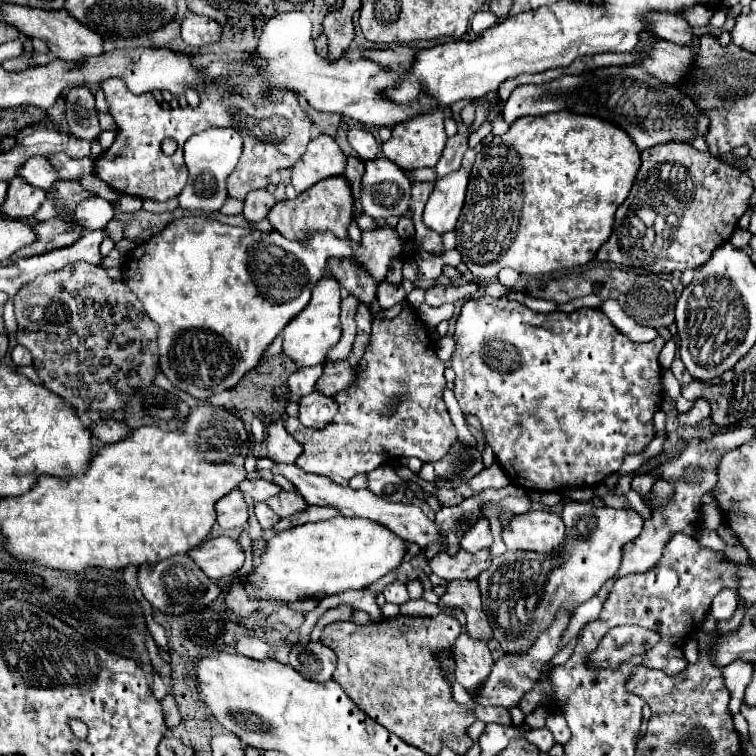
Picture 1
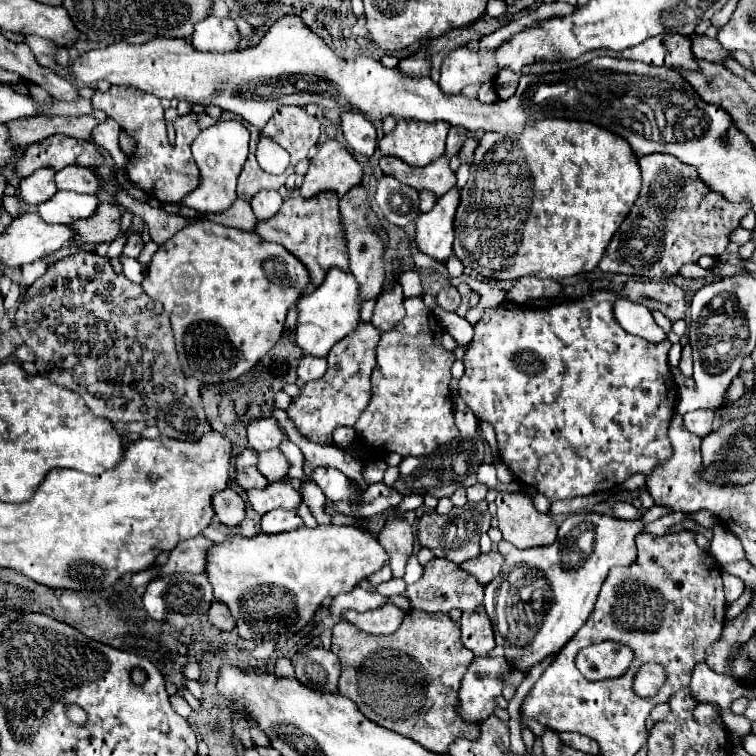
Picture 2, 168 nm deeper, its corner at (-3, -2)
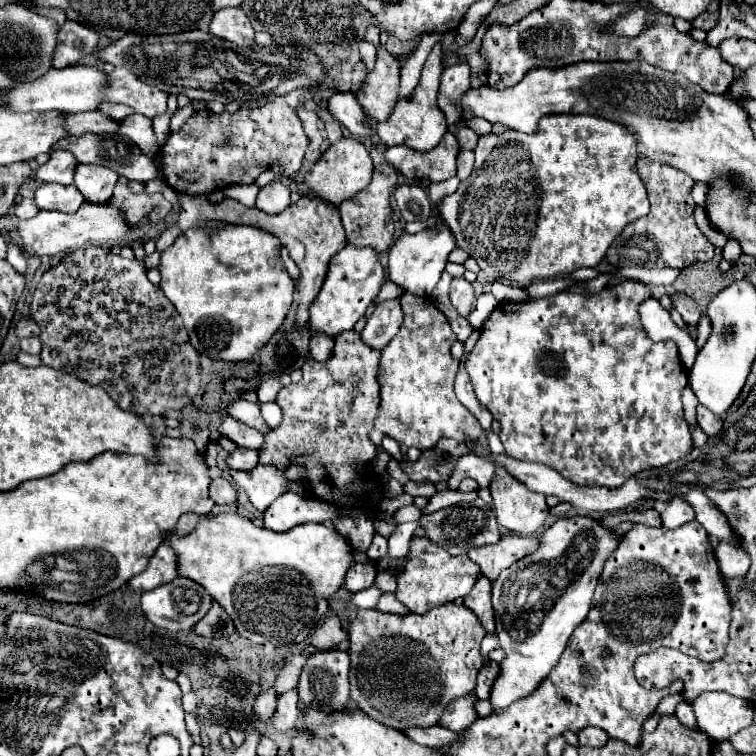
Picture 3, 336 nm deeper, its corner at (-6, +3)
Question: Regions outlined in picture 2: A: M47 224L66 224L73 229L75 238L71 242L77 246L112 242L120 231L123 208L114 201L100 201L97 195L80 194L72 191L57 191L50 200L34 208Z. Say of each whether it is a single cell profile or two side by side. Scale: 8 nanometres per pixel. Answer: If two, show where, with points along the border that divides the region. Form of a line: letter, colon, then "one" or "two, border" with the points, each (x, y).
A: two, border (100, 201), (91, 215), (76, 219), (68, 225)

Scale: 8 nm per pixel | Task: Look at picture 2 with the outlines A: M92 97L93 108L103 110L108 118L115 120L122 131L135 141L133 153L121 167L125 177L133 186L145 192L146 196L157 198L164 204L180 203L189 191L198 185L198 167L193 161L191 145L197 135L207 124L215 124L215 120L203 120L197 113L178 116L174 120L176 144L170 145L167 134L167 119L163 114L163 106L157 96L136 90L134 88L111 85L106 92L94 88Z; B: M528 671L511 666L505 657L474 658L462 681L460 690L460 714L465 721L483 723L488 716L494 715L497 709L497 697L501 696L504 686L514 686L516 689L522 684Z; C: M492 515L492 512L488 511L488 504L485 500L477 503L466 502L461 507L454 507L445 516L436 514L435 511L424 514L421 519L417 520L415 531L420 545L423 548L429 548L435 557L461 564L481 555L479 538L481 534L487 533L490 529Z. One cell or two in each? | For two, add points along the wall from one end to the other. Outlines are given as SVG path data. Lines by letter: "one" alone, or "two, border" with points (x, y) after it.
A: one
B: one
C: one

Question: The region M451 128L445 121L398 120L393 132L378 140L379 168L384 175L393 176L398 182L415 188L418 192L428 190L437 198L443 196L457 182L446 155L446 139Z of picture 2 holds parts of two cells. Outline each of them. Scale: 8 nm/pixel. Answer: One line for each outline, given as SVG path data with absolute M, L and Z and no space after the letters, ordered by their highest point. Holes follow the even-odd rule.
M398 120L393 132L378 140L377 152L380 155L396 156L410 166L424 167L446 153L446 139L451 128L445 121Z
M443 153L431 164L418 167L410 166L396 156L380 155L378 166L384 175L395 177L403 185L415 188L418 192L428 190L439 198L457 182L456 174L449 168L449 160L448 155Z

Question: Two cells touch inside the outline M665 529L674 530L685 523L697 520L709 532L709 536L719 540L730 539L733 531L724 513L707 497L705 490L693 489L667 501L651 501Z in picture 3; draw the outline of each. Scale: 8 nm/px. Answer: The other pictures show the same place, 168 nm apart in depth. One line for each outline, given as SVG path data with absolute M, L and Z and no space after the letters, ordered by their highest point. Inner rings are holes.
M693 489L687 493L682 493L680 496L692 506L695 512L695 520L706 528L709 536L717 537L719 540L731 538L734 534L730 528L731 525L728 524L724 513L707 497L705 490Z
M681 496L669 498L667 501L651 501L653 509L657 511L665 529L674 530L689 521L695 520L695 512Z

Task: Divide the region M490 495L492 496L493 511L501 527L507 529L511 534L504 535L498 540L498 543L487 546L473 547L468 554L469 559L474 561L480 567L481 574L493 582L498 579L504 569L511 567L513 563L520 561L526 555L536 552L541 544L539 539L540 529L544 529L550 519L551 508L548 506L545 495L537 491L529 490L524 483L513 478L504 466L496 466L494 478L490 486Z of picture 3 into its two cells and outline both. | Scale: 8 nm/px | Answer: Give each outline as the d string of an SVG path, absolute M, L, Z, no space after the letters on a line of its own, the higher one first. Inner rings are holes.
M496 466L494 478L490 486L490 495L492 496L493 511L496 519L501 527L507 529L511 534L521 536L540 535L540 529L544 529L548 522L546 517L550 519L551 508L548 506L545 495L537 491L529 490L524 483L513 478L509 471L505 470L504 466Z
M509 534L502 536L496 544L473 547L467 554L469 559L480 567L481 574L493 582L498 579L504 569L508 569L526 555L536 552L540 544L539 535Z

